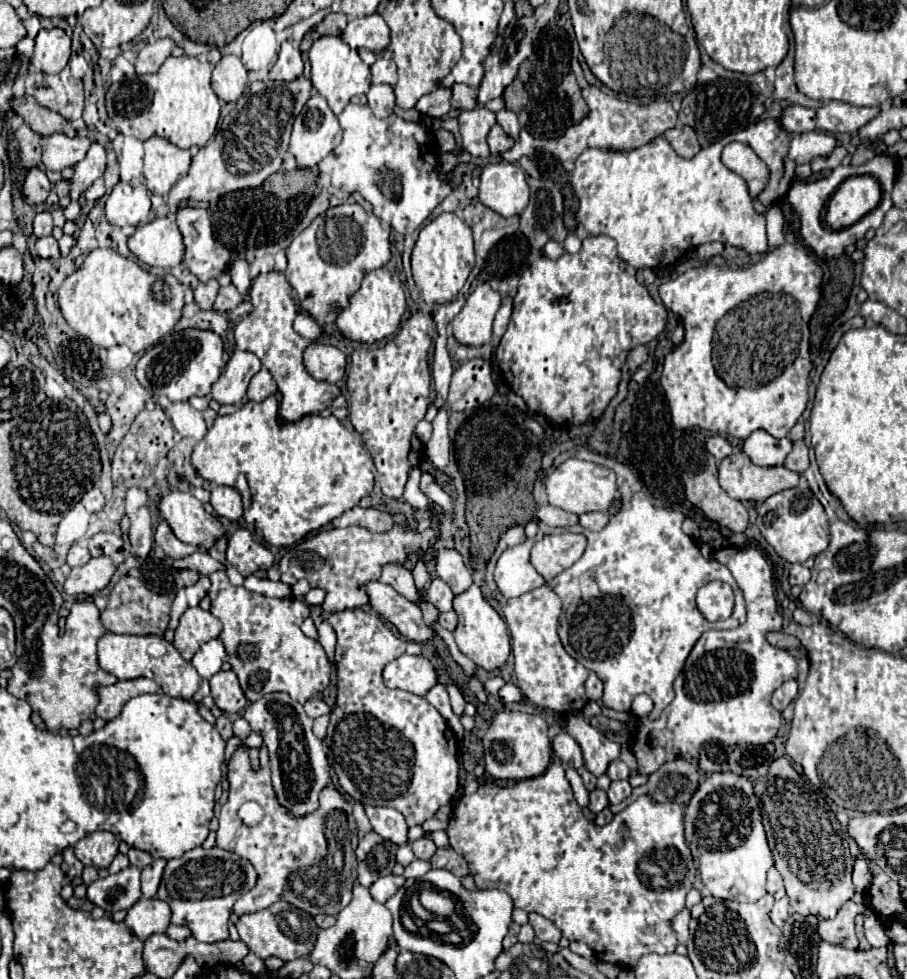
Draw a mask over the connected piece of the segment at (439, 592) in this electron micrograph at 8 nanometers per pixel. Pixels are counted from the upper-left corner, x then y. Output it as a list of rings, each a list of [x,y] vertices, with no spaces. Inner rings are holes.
[[[432,579],[426,595],[436,605],[438,611],[452,611],[452,599],[454,599],[454,595],[452,595],[450,587],[442,579]]]

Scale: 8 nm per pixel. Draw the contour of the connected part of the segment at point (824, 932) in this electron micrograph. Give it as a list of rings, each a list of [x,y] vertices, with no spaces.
[[[852,901],[844,903],[834,919],[820,919],[818,935],[826,943],[844,945],[846,949],[858,949],[858,939],[854,933],[854,917],[864,911],[864,905]]]

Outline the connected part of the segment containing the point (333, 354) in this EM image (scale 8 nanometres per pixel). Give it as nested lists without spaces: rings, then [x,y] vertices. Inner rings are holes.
[[[316,341],[304,351],[304,367],[316,381],[342,385],[346,371],[346,355],[328,343]]]

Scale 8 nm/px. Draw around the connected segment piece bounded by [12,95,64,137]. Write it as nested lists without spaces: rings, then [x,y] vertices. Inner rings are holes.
[[[28,95],[14,97],[12,99],[12,109],[26,121],[26,125],[32,131],[36,131],[42,137],[58,133],[54,129],[58,129],[60,121],[64,121],[62,115],[58,115],[58,113],[42,107],[34,97],[28,97]],[[48,131],[52,131],[52,133],[48,133]]]

